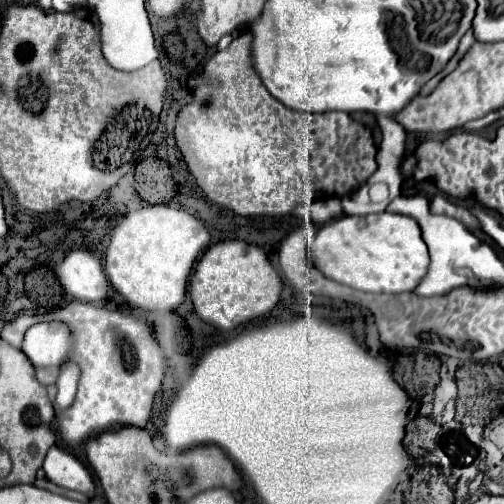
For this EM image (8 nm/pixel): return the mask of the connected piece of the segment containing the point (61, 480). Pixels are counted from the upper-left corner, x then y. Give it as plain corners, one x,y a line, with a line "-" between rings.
52,446
48,450
44,460
44,472
48,480
52,480
54,484
62,488
70,488
86,494
90,492
92,478
88,470
82,466
80,460
76,460
76,456
72,456
68,450
60,446

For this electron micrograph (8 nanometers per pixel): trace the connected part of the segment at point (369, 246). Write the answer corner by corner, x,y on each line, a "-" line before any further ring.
404,214
342,216
324,224
310,240
310,258
320,272
344,286
362,292
412,292
428,270
428,248
420,236
420,226

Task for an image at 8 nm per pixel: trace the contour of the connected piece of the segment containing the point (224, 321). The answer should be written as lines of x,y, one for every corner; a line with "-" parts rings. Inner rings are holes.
222,240
202,254
196,262
190,280
190,298
194,312
218,330
230,332
236,326
250,322
258,316
266,316
280,300
282,280
270,264
266,252
256,244
242,240

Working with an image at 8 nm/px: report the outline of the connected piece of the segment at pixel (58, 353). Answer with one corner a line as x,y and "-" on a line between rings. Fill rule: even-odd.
40,322
26,330
22,352
34,366
58,366
72,348
72,336
62,322

